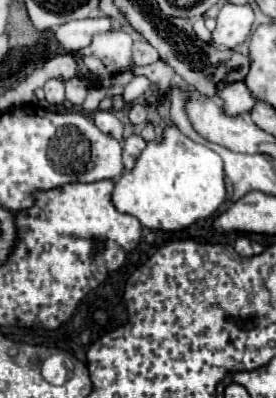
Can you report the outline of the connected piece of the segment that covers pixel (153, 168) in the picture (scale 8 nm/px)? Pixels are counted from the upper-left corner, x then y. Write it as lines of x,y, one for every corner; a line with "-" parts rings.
177,126
163,132
161,142
149,142
135,168
125,172
113,190
119,212
135,216
151,230
181,230
197,220
209,218
225,200
223,160
211,148
193,142

